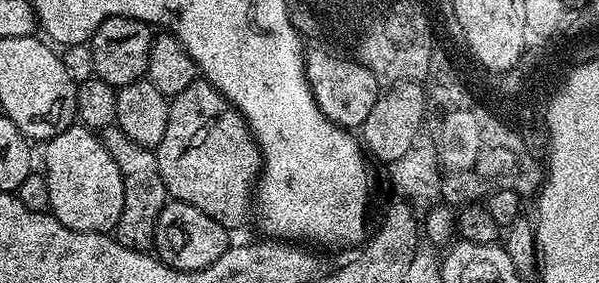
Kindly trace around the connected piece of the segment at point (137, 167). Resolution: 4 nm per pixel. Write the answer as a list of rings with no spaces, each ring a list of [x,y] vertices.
[[[116,124],[99,131],[101,143],[111,152],[115,164],[119,164],[119,172],[123,176],[123,216],[119,220],[115,237],[119,244],[132,250],[153,250],[155,240],[155,224],[159,220],[159,212],[163,212],[167,201],[163,176],[159,176],[159,160],[156,153],[148,146],[135,144],[123,128]]]

